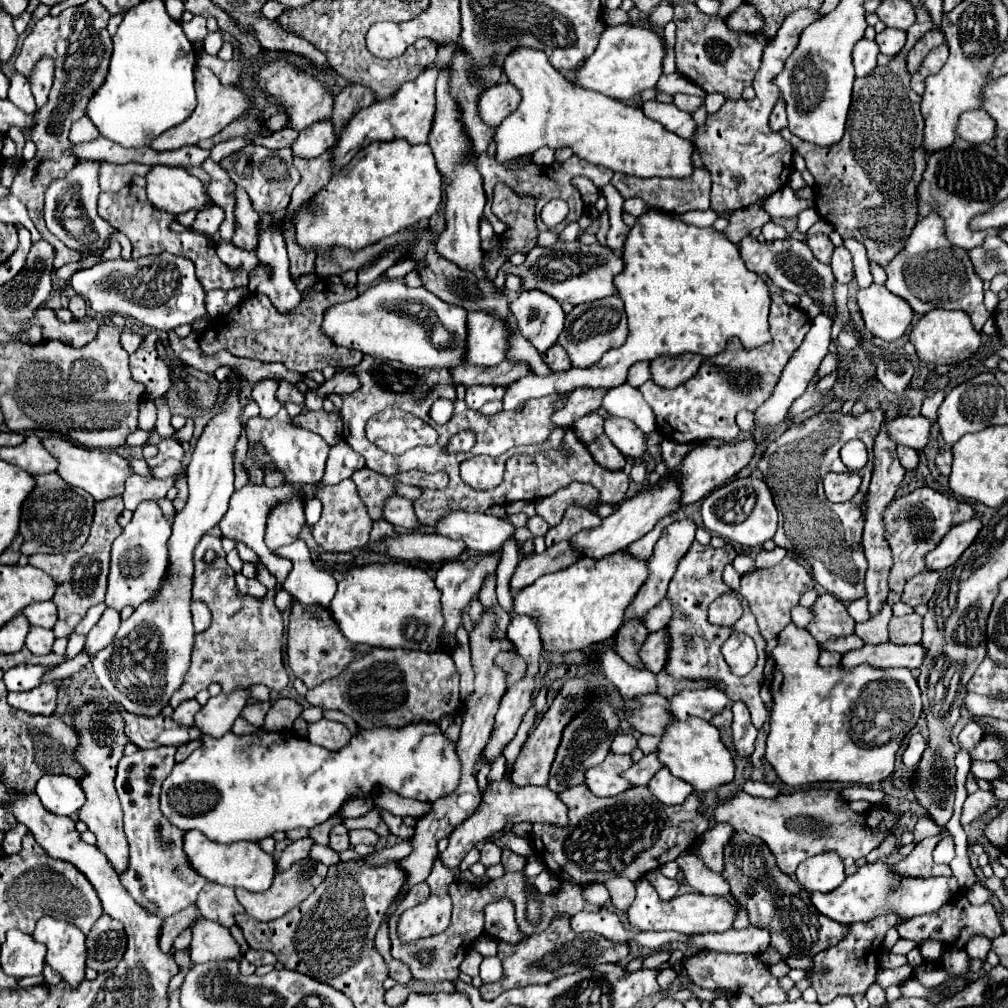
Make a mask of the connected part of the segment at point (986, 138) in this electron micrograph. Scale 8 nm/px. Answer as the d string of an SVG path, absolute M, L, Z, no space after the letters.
M973 110L973 112L965 112L961 116L957 134L959 134L959 138L963 138L967 142L983 144L983 142L991 142L995 138L997 126L995 126L995 120L987 112Z

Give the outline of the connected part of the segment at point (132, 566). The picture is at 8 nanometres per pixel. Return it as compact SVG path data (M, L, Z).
M143 502L133 512L133 520L123 528L121 536L111 546L111 570L105 604L121 612L125 606L133 610L159 596L161 584L169 576L169 550L167 542L171 536L171 522L163 516L157 502Z

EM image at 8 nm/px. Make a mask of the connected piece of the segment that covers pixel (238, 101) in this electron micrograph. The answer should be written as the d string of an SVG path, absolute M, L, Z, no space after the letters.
M195 68L195 90L197 90L197 108L193 110L193 116L179 124L177 128L171 128L169 132L163 132L157 140L153 140L151 148L155 150L177 150L187 144L197 144L203 138L211 138L219 134L227 124L237 120L251 104L251 96L241 90L237 84L225 86L219 82L219 78L209 68Z

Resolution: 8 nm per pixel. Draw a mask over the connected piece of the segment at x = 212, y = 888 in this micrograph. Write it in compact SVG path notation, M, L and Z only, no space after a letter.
M207 882L199 892L197 906L203 918L213 920L225 928L231 928L235 924L235 916L245 912L245 908L237 902L235 890L215 882Z

